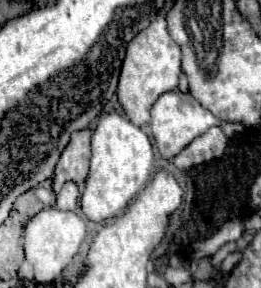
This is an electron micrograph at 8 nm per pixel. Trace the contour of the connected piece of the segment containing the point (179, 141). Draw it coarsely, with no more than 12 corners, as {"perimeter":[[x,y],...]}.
{"perimeter":[[181,91],[163,93],[151,109],[151,133],[163,159],[179,155],[223,123]]}

